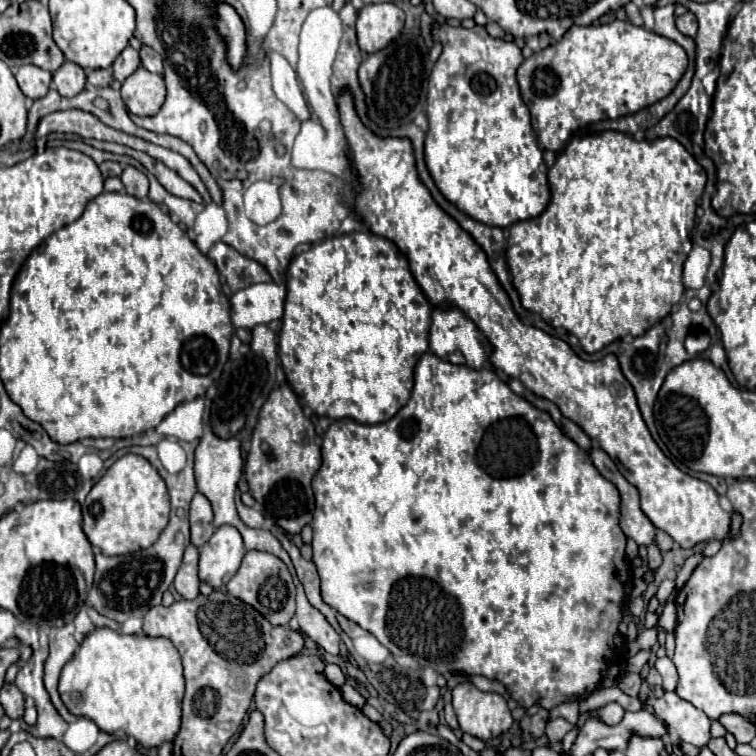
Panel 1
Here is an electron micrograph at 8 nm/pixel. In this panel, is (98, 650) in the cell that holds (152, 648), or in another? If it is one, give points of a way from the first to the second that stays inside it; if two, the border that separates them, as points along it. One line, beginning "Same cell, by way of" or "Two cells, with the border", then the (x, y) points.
Same cell, by way of (124, 660)

